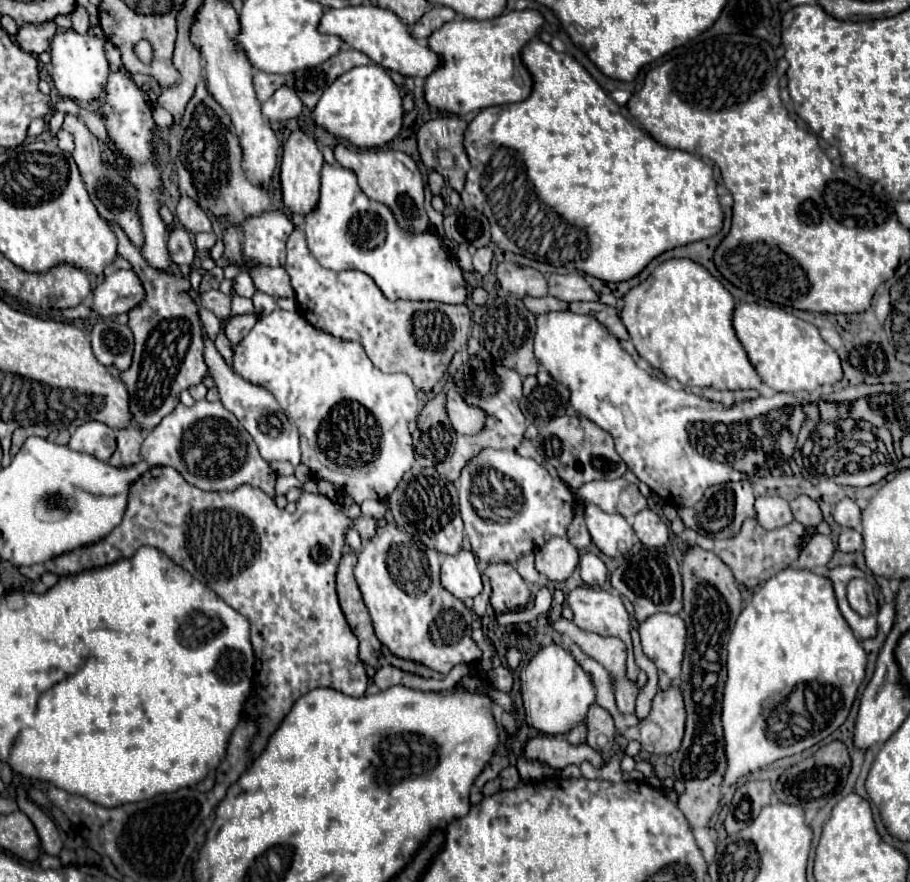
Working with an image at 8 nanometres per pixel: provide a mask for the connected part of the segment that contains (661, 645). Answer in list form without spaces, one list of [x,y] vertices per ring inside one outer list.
[[[654,614],[640,624],[644,654],[656,664],[660,688],[680,684],[680,668],[684,660],[686,624],[676,614]]]

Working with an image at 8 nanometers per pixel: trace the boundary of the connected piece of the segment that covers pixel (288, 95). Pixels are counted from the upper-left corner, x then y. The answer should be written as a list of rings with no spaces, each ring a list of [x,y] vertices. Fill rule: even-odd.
[[[288,86],[278,88],[272,94],[272,98],[262,104],[262,114],[274,122],[296,118],[300,112],[302,112],[302,100]]]

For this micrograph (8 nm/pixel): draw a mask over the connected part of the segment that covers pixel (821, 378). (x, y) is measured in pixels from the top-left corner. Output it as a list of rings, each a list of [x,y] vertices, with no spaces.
[[[741,303],[734,310],[734,330],[762,382],[776,392],[814,390],[822,384],[836,384],[842,380],[842,362],[836,350],[826,344],[829,343],[826,339],[840,336],[830,324],[819,330],[814,324],[796,318],[789,308],[777,304]]]

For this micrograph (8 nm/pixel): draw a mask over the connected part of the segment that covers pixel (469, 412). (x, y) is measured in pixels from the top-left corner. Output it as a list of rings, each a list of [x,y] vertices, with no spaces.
[[[456,388],[446,390],[446,410],[458,434],[474,436],[474,434],[480,434],[486,426],[486,412],[482,408],[466,404]]]

